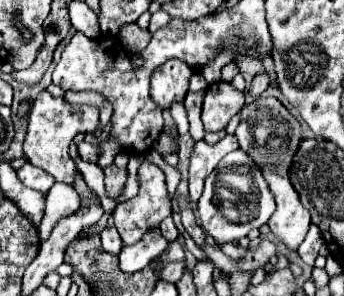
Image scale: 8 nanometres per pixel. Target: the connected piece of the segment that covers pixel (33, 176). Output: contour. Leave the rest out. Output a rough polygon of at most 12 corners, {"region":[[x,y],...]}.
{"region":[[26,163],[18,169],[24,185],[48,193],[52,175]]}

